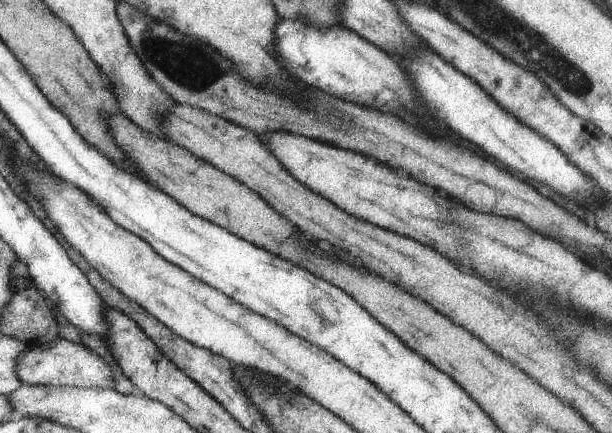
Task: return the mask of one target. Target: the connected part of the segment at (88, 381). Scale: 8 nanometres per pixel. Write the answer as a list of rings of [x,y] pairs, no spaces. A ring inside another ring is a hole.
[[[61,337],[45,345],[28,346],[19,359],[18,376],[19,380],[30,385],[103,388],[103,390],[111,389],[115,380],[110,362],[105,361],[83,343],[77,344]]]

